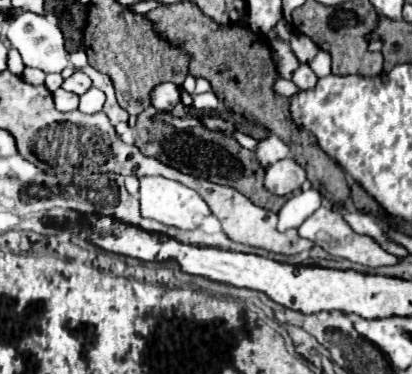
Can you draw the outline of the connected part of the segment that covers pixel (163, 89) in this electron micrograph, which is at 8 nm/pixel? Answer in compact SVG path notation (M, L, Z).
M162 83L154 89L154 107L156 109L164 109L164 111L170 111L174 109L178 103L180 103L180 87L174 85L174 83Z

